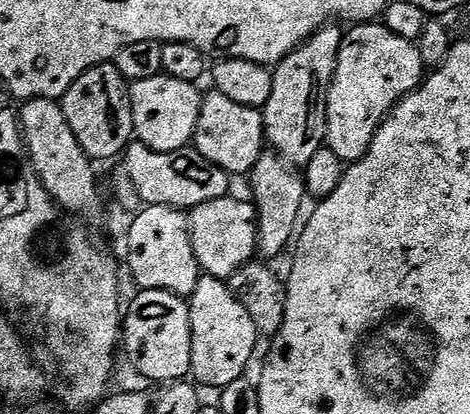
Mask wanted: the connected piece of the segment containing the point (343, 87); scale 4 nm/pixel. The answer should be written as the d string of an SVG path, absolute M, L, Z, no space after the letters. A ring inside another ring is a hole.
M376 22L356 24L345 33L338 64L328 85L326 145L345 164L362 160L384 117L426 77L426 67L415 42L406 40Z

